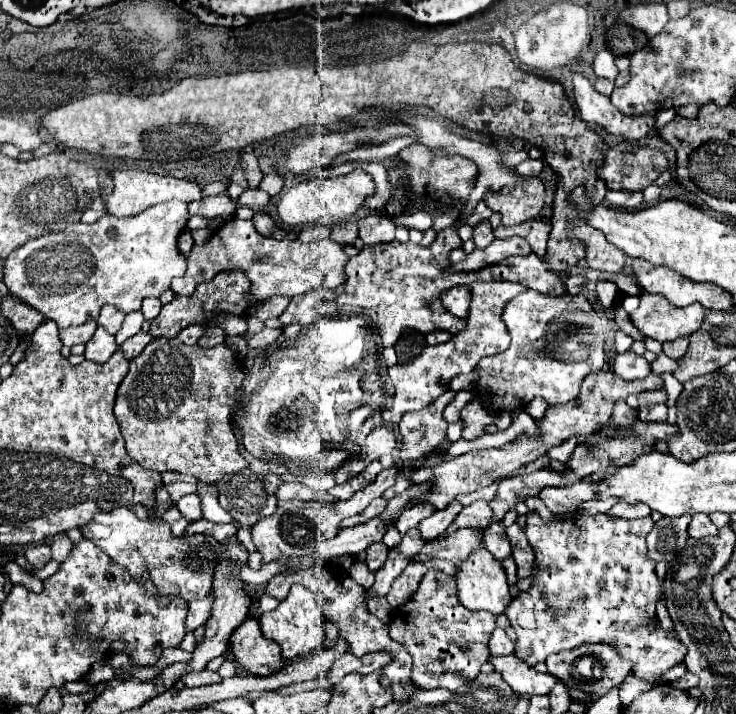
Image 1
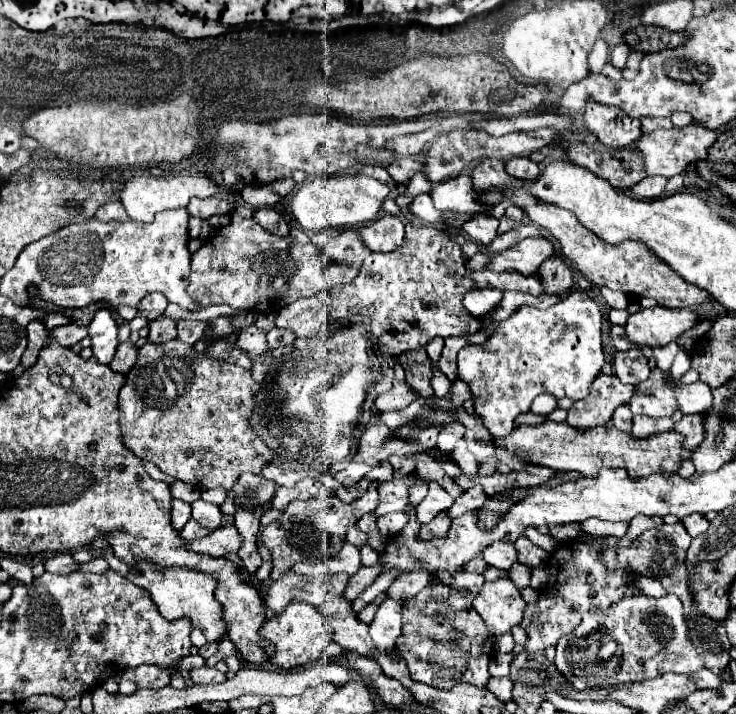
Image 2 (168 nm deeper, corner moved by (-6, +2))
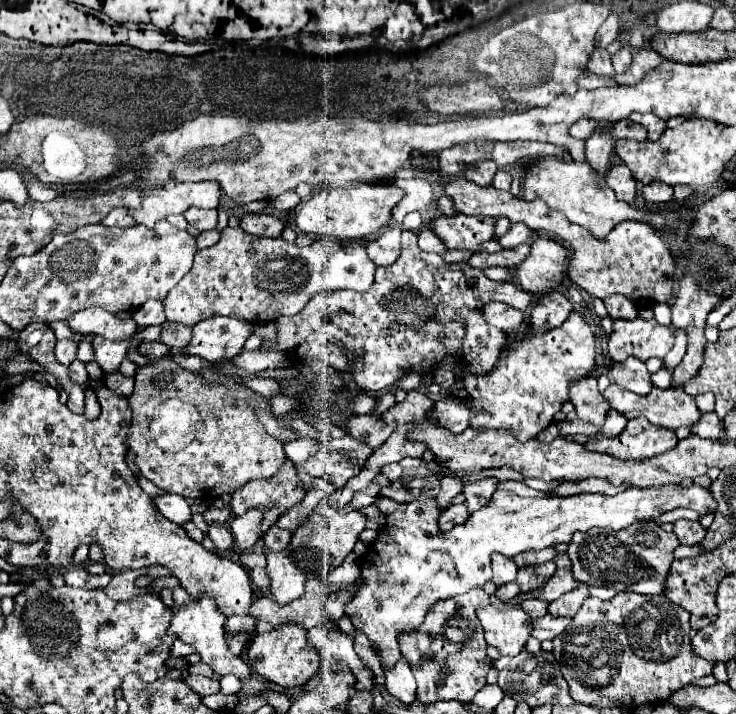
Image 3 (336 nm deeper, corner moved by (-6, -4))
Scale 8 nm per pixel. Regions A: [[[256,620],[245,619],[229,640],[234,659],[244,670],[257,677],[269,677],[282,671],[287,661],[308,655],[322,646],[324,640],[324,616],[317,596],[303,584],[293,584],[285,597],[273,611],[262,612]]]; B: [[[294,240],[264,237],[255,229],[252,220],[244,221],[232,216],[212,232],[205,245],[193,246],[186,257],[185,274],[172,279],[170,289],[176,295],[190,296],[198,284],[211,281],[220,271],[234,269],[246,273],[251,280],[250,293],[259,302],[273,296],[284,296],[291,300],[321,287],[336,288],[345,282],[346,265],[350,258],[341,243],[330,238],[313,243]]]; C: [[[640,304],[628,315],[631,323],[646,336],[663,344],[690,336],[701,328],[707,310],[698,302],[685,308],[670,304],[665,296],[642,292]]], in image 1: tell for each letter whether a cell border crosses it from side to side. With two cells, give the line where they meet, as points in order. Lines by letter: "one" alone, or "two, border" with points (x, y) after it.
A: two, border (258, 620), (261, 632), (278, 645), (280, 654), (286, 661)
B: one
C: one

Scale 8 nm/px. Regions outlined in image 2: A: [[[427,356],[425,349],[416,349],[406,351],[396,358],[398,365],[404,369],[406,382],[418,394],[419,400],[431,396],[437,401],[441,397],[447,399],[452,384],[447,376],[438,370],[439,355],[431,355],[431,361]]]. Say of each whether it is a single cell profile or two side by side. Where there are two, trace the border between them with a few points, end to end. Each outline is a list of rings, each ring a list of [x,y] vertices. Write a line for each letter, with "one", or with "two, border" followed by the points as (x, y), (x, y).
A: two, border (431, 361), (431, 388), (434, 395)

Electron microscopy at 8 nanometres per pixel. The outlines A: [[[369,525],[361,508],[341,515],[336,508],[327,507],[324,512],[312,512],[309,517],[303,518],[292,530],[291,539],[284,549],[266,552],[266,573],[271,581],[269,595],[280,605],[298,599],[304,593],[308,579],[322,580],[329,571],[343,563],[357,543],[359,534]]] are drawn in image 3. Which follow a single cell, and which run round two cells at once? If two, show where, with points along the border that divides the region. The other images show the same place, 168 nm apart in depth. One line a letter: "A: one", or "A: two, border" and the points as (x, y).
A: one

